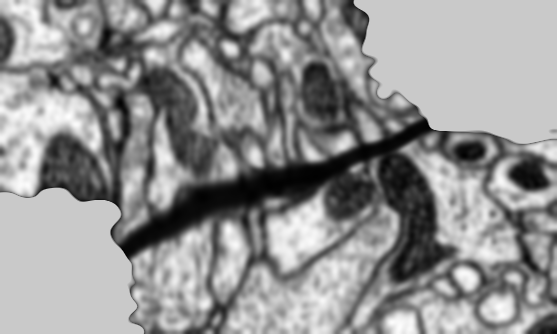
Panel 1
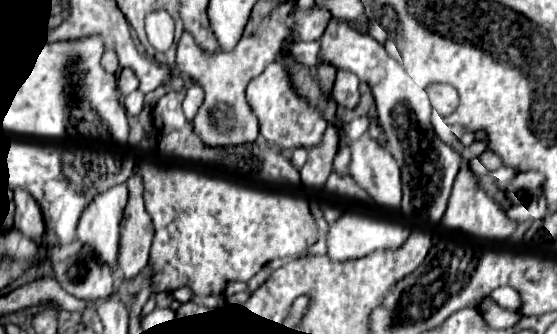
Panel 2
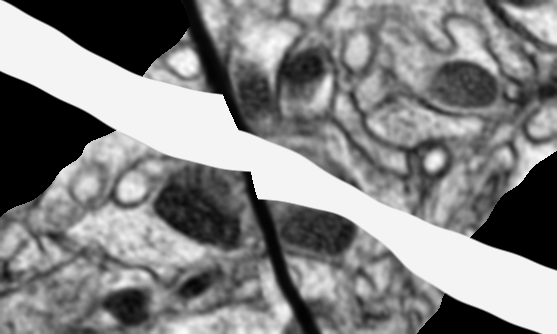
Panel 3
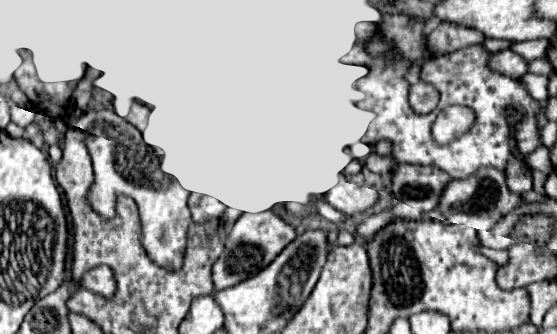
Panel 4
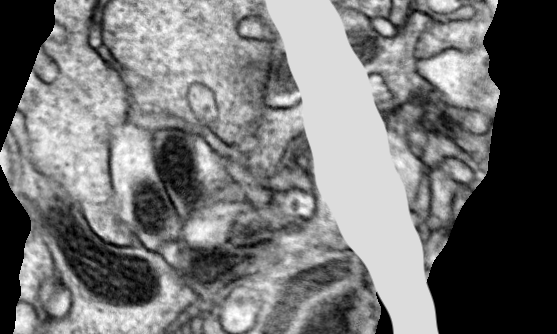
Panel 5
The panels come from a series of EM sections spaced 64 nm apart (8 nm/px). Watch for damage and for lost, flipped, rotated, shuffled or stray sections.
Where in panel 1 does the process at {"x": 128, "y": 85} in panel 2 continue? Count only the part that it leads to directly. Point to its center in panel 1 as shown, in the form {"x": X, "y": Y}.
{"x": 81, "y": 73}

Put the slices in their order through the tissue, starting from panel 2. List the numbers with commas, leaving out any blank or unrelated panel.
2, 5, 1, 3, 4

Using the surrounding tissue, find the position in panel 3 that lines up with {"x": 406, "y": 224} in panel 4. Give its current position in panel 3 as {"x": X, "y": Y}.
{"x": 219, "y": 248}

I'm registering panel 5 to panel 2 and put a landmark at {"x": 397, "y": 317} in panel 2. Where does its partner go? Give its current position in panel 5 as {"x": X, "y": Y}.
{"x": 50, "y": 197}

